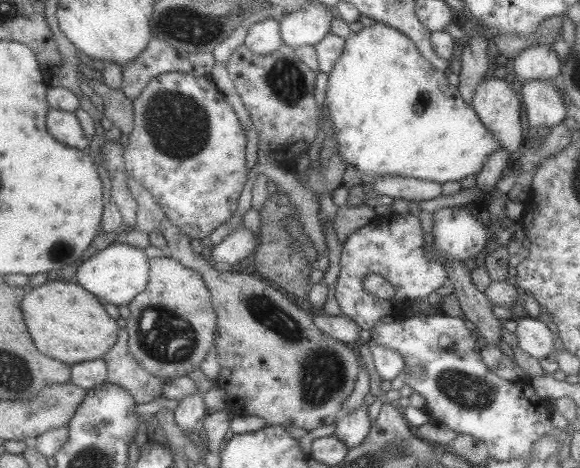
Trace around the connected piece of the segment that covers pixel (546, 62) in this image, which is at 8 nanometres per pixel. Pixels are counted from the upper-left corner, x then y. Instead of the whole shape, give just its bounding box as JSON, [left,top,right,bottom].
[514,45,562,80]

